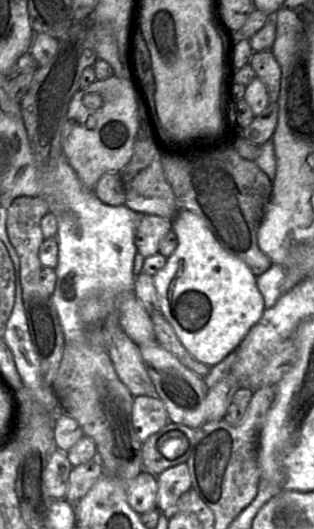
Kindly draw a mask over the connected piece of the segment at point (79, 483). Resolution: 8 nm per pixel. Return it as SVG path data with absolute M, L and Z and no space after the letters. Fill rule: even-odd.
M98 456L90 461L73 466L67 481L67 490L64 499L76 504L92 487L102 474L102 466Z

